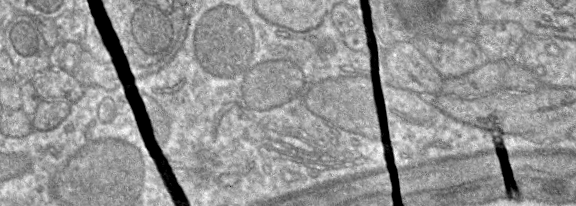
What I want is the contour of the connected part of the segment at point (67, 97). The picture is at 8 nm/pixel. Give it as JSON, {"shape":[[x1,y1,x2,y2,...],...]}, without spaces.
{"shape":[[53,66,36,75,31,82,41,100,62,100,70,105,84,91,84,87,71,73]]}

